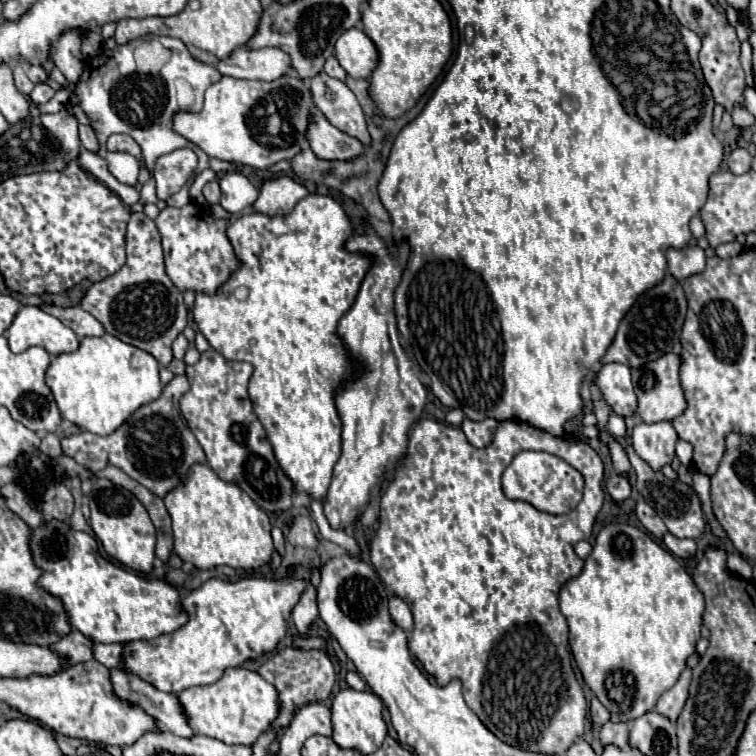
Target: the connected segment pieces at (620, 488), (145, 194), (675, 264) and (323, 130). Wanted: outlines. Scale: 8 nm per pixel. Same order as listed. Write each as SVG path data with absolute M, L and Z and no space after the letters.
M616 474L616 476L612 476L612 478L606 480L606 492L608 492L610 500L614 504L618 504L618 502L624 502L630 496L630 484L628 484L626 478L622 478L622 476Z
M150 178L150 180L148 180L144 186L142 186L142 190L140 190L140 202L142 202L142 204L148 204L148 202L156 204L156 202L158 202L158 198L156 198L154 178Z
M690 244L690 246L682 248L682 250L670 248L666 252L666 258L668 258L668 272L678 282L682 282L688 276L700 274L704 270L704 262L706 262L704 250L700 246L696 246L696 244Z
M322 114L314 116L314 122L310 124L310 130L306 134L314 154L320 160L356 160L364 154L364 146L350 138L348 134L334 128Z

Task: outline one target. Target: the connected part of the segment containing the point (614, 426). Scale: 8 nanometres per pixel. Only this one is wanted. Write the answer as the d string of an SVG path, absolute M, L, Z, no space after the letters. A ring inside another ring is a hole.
M616 414L610 416L608 430L610 430L610 434L614 434L614 436L626 436L626 424L624 424L624 420L622 420L620 416L616 416Z

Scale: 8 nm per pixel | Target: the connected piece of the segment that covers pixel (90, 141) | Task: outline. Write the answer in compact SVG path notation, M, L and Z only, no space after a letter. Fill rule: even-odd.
M80 126L78 128L78 138L80 138L80 144L82 148L90 150L90 152L98 152L98 140L96 140L96 134L94 130L90 130L90 126Z

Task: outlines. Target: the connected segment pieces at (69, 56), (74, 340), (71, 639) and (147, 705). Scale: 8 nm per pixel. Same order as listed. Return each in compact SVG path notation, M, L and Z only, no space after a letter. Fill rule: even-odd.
M62 34L62 38L54 44L54 54L50 54L54 58L56 68L73 85L78 82L82 74L82 66L84 66L84 58L80 52L80 40L82 40L82 34Z
M22 306L8 328L12 352L24 352L30 346L42 346L48 354L58 356L78 350L78 336L58 318L38 306Z
M76 630L62 636L60 642L50 646L60 658L66 658L66 664L78 664L92 660L92 642L88 638L82 638Z
M110 668L108 672L114 694L130 704L140 706L148 716L156 720L162 730L170 730L184 738L190 738L190 734L194 734L186 722L186 716L182 710L178 710L176 694L162 694L160 690L154 690L154 686L146 686L146 682L138 682L138 678L130 678L116 668Z

